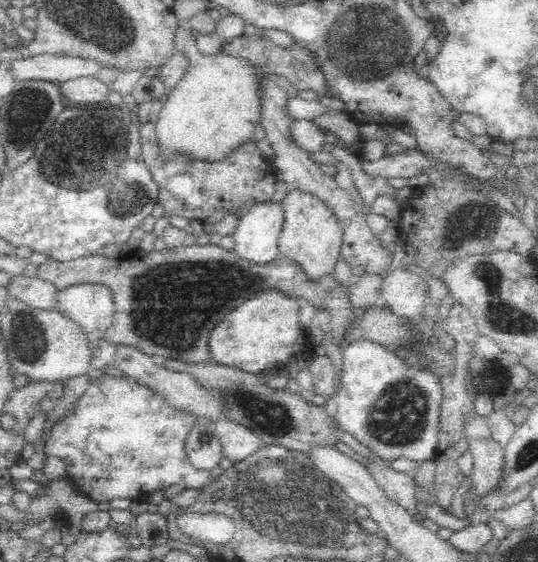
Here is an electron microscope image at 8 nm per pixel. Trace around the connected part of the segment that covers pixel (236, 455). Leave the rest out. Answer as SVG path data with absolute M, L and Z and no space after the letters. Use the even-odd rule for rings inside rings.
M228 418L215 421L217 437L223 448L224 458L232 463L243 461L263 447L254 431Z

